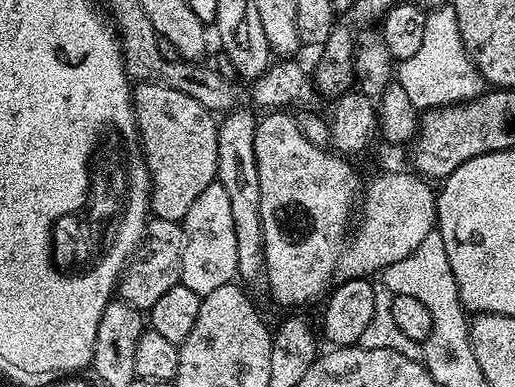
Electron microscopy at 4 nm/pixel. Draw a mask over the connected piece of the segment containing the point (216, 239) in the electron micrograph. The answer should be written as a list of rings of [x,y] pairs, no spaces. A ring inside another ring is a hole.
[[[219,183],[206,187],[206,191],[194,199],[190,211],[186,211],[182,224],[184,250],[180,260],[180,284],[201,295],[233,284],[238,277],[238,239],[234,235],[234,218],[230,212],[226,187]]]

